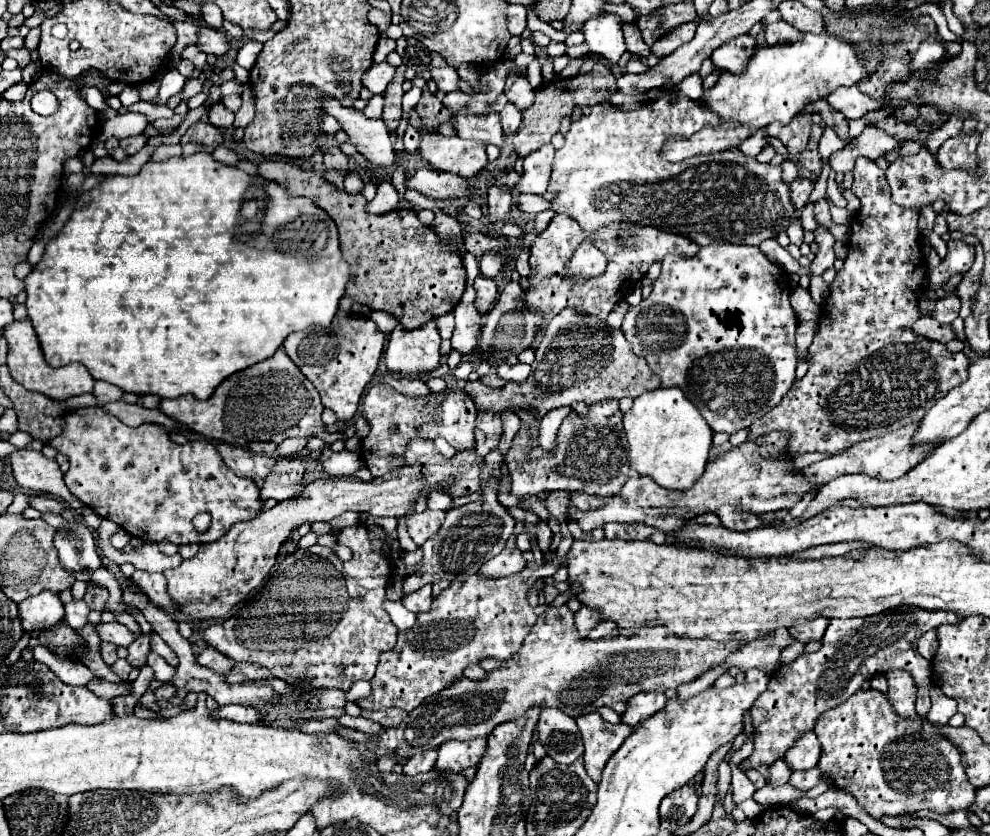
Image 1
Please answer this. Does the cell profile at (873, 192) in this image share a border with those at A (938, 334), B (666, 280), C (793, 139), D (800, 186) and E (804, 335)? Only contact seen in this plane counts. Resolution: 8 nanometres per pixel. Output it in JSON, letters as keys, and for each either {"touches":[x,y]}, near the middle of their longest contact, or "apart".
{"A":{"touches":[923,337]},"B":{"touches":[775,405]},"C":"apart","D":"apart","E":{"touches":[812,338]}}

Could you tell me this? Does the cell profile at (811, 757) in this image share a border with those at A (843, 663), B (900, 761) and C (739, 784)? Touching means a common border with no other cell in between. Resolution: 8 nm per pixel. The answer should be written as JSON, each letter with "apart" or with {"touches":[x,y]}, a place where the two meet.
{"A":{"touches":[796,742]},"B":{"touches":[820,746]},"C":"apart"}

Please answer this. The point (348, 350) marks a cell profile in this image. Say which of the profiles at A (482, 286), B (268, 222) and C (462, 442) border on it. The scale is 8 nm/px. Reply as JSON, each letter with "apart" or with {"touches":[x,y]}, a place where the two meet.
{"A":"apart","B":{"touches":[309,327]},"C":{"touches":[361,400]}}

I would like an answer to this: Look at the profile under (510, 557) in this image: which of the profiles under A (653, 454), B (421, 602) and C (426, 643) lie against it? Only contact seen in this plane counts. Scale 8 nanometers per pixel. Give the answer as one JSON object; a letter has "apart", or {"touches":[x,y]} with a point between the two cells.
{"A":"apart","B":"apart","C":{"touches":[504,576]}}

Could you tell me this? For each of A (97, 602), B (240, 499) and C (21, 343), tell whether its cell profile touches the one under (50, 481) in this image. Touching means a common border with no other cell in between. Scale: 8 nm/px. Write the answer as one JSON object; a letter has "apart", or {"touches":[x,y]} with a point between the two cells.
{"A":"apart","B":{"touches":[70,490]},"C":"apart"}

